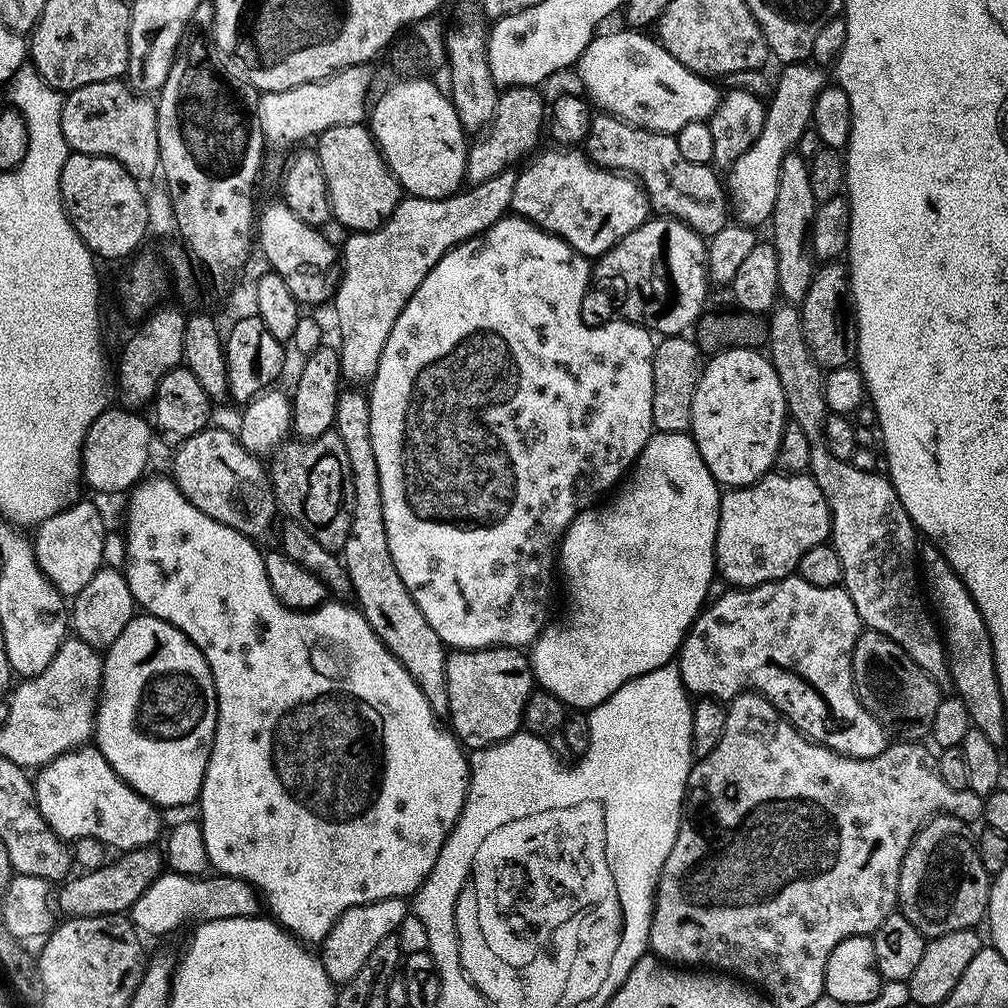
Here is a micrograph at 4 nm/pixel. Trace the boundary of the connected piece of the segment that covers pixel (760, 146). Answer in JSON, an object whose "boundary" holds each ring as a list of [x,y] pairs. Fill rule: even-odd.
{"boundary":[[[801,62],[779,69],[780,81],[776,84],[776,93],[773,94],[772,101],[767,101],[764,125],[758,142],[754,142],[754,146],[750,146],[750,150],[746,150],[746,154],[742,154],[742,158],[738,158],[738,162],[734,162],[731,168],[727,169],[726,195],[730,212],[741,225],[767,225],[772,219],[774,198],[778,198],[778,175],[768,176],[768,163],[771,162],[772,156],[773,160],[786,156],[797,147],[801,129],[796,128],[796,116],[811,117],[816,99],[826,87],[823,74],[810,65],[811,63]]]}

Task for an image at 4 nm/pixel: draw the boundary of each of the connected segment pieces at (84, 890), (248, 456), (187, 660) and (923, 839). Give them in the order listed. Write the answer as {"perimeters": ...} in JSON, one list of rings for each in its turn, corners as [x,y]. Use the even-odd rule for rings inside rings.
{"perimeters":[[[[156,846],[134,848],[130,852],[117,855],[117,860],[109,868],[96,868],[77,880],[69,879],[60,892],[61,910],[68,912],[64,914],[69,917],[127,913],[139,896],[159,878],[165,867],[165,857],[161,849],[160,852],[158,849]]],[[[215,426],[203,428],[198,434],[194,434],[194,438],[186,438],[186,442],[178,445],[175,452],[176,457],[172,460],[172,472],[170,471],[171,479],[176,481],[184,497],[194,506],[198,506],[198,510],[202,510],[202,514],[210,514],[210,518],[238,530],[249,538],[260,538],[271,526],[276,512],[278,516],[276,497],[270,487],[270,476],[265,465],[264,468],[260,465],[263,464],[261,457],[244,449],[235,431],[227,432],[226,429]]],[[[136,614],[103,653],[103,680],[96,708],[95,747],[138,794],[161,809],[188,804],[200,795],[216,737],[216,687],[204,655],[182,630],[156,616]]],[[[934,816],[912,839],[904,856],[896,895],[898,910],[925,938],[975,929],[976,923],[988,915],[988,897],[992,894],[990,875],[983,868],[977,841],[968,828],[956,816]]]]}

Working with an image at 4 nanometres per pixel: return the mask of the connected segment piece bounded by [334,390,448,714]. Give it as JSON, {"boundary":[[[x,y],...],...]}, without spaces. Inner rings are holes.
{"boundary":[[[341,391],[336,407],[334,431],[346,446],[346,458],[350,458],[350,470],[354,482],[354,514],[350,522],[350,534],[342,549],[342,563],[348,572],[348,583],[359,611],[364,613],[366,622],[378,634],[378,638],[402,662],[402,666],[418,682],[422,694],[430,702],[433,712],[444,714],[448,711],[446,690],[446,645],[434,634],[430,622],[418,610],[412,592],[398,578],[398,570],[390,558],[388,539],[384,533],[382,494],[378,466],[370,438],[370,412],[367,395],[360,392]]]}

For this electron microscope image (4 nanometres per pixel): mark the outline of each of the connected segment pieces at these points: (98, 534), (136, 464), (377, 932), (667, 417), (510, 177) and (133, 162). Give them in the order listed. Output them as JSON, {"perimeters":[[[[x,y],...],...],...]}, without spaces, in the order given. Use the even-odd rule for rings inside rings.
{"perimeters":[[[[83,500],[44,519],[37,525],[36,536],[32,540],[39,568],[48,581],[68,598],[79,594],[105,563],[103,550],[108,525],[99,508]]],[[[110,406],[91,423],[81,452],[81,475],[87,487],[100,492],[126,492],[145,475],[154,432],[151,423],[140,416],[137,411]]],[[[392,896],[388,900],[375,900],[372,904],[356,904],[348,908],[340,915],[339,918],[332,921],[331,928],[327,929],[324,940],[324,954],[322,961],[324,963],[325,973],[329,976],[336,986],[344,986],[349,981],[355,979],[356,975],[363,970],[364,966],[369,963],[371,951],[378,946],[382,938],[395,933],[401,922],[410,914],[410,908],[404,905],[405,901],[399,896]]],[[[687,335],[663,337],[656,344],[654,362],[654,398],[652,399],[652,427],[656,432],[688,432],[692,427],[694,390],[704,373],[706,357],[695,339]]],[[[509,170],[494,174],[481,184],[465,187],[454,196],[444,200],[431,200],[421,196],[405,195],[396,207],[395,214],[387,222],[372,232],[352,232],[349,240],[342,244],[342,275],[336,285],[334,303],[338,310],[339,326],[342,329],[342,344],[339,348],[340,370],[345,381],[364,380],[371,382],[376,377],[378,362],[382,358],[382,350],[386,346],[386,338],[390,338],[390,330],[394,330],[394,322],[398,322],[398,314],[410,302],[414,290],[436,268],[436,263],[443,260],[451,248],[466,243],[470,238],[480,236],[490,226],[504,219],[512,207],[514,198],[514,182],[517,173]]],[[[123,79],[94,82],[64,96],[62,106],[62,134],[72,152],[94,154],[114,158],[129,172],[137,182],[148,182],[160,164],[158,146],[158,122],[156,121],[157,105],[151,104],[149,97],[137,94]]]]}

